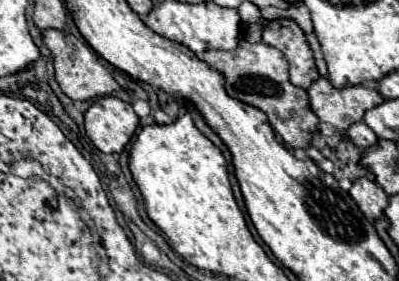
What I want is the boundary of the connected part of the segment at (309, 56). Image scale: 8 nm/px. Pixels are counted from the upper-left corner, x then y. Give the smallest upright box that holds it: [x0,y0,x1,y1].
[262,19,320,89]

